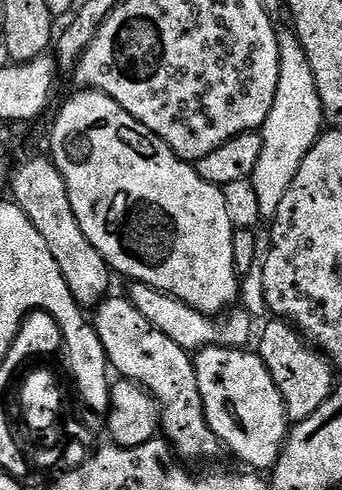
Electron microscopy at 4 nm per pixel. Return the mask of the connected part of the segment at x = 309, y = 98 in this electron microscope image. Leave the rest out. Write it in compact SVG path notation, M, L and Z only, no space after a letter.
M280 31L276 35L280 52L278 91L274 95L274 107L270 107L270 115L266 115L259 130L262 155L258 155L258 163L250 178L254 191L258 194L258 211L264 219L276 216L278 207L286 195L286 187L294 183L294 175L298 175L302 159L306 159L310 147L314 147L326 125L322 99L318 95L314 71L310 71L306 51L302 51L302 43L296 38L295 32L287 32Z

